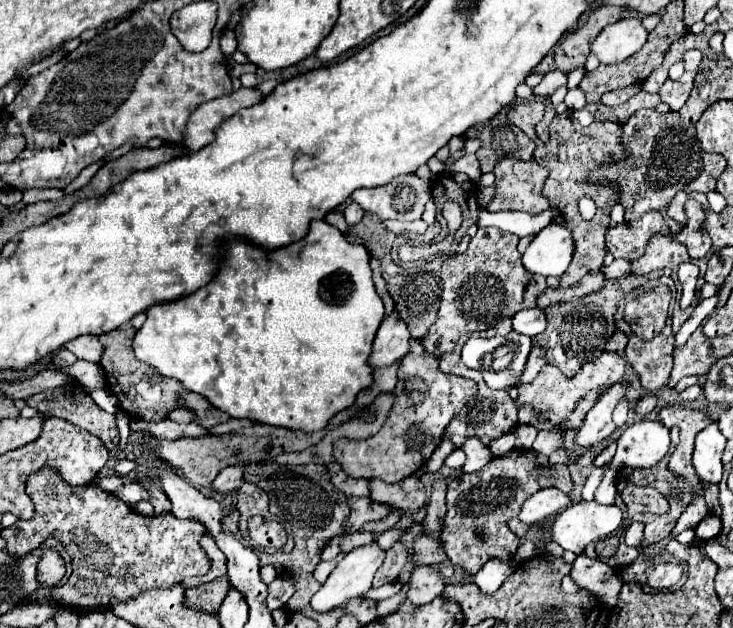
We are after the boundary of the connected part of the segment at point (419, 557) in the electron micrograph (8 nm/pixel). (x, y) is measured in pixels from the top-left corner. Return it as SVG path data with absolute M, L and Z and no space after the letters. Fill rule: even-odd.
M419 534L411 546L411 566L433 566L445 562L447 554L437 538Z

